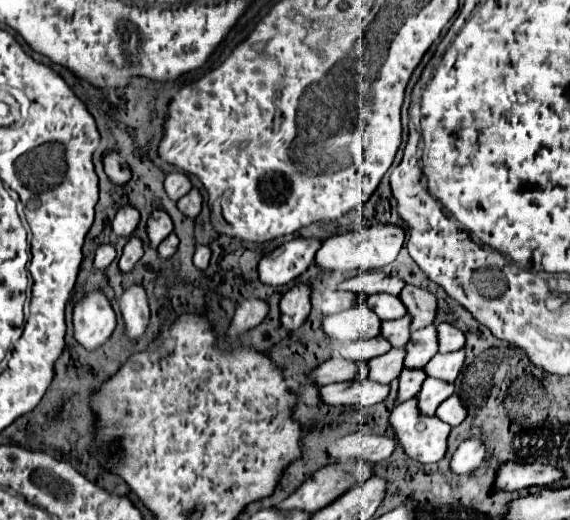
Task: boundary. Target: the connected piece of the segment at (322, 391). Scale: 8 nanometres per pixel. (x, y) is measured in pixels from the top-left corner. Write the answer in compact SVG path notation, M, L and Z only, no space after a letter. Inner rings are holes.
M349 381L319 387L319 395L327 405L361 405L371 407L389 395L391 387L377 381Z

